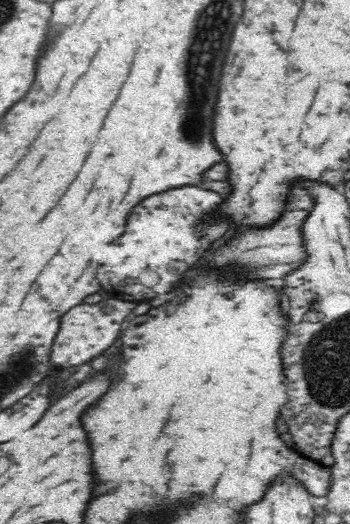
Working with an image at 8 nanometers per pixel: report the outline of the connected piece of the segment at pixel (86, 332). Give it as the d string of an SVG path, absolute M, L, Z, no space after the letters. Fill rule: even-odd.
M112 298L112 300L102 300L98 304L80 304L80 306L72 308L70 312L66 312L66 316L62 316L60 332L52 346L54 368L66 370L72 366L80 366L80 364L86 364L88 360L92 361L104 350L108 350L118 338L120 324L134 308L136 308L136 304L132 304L132 302L122 302L122 300Z

